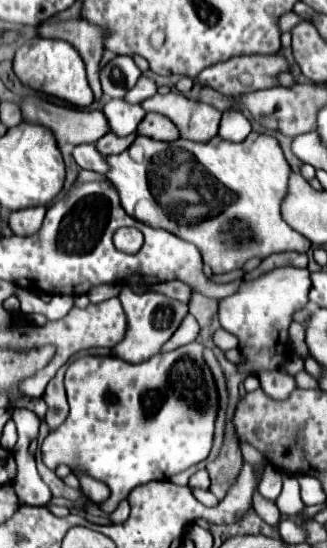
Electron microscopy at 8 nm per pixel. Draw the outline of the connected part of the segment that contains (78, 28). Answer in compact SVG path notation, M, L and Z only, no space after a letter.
M75 17L67 21L43 23L37 27L37 35L69 41L79 51L79 55L87 65L87 79L95 93L95 101L99 101L103 97L101 83L99 83L99 63L101 63L101 57L105 51L105 39L109 33L101 25L95 25L83 17Z

